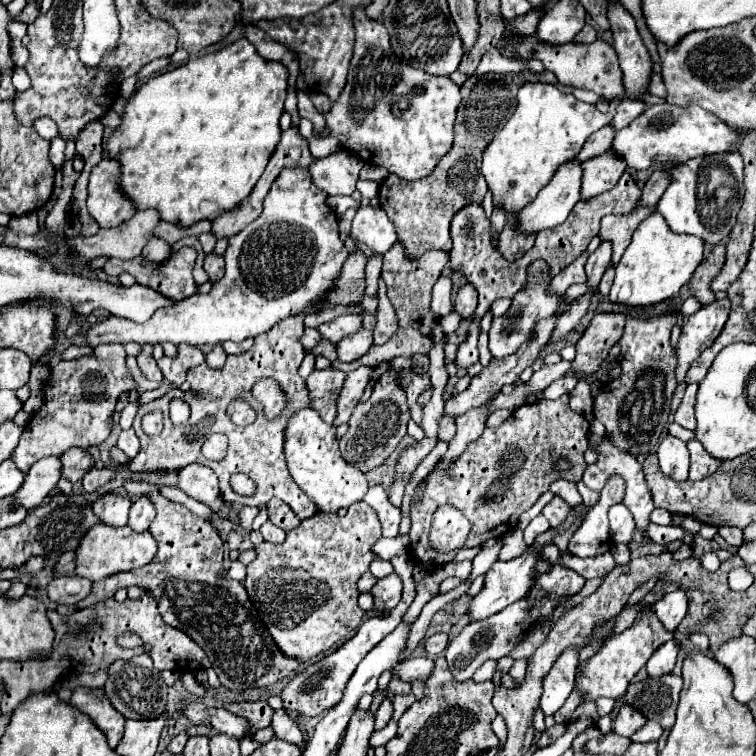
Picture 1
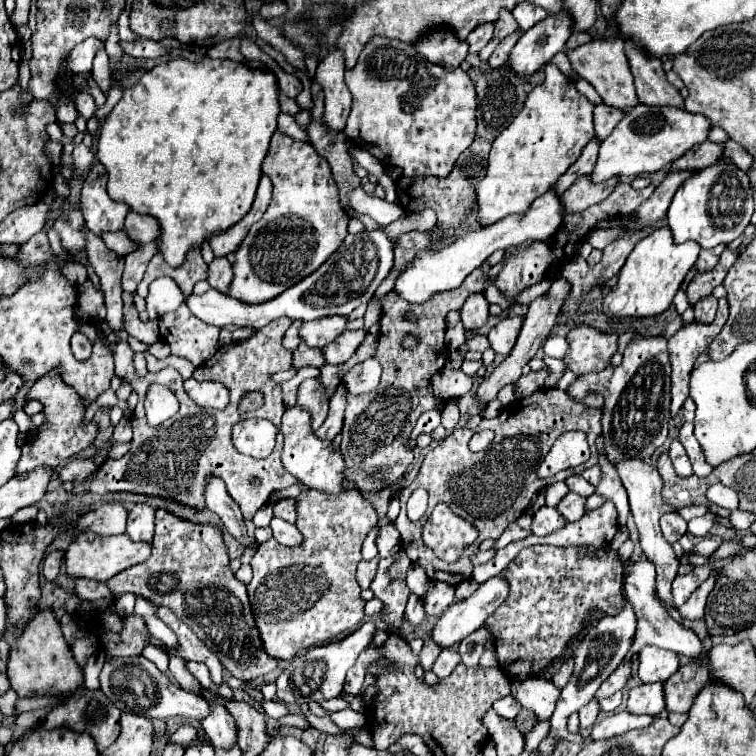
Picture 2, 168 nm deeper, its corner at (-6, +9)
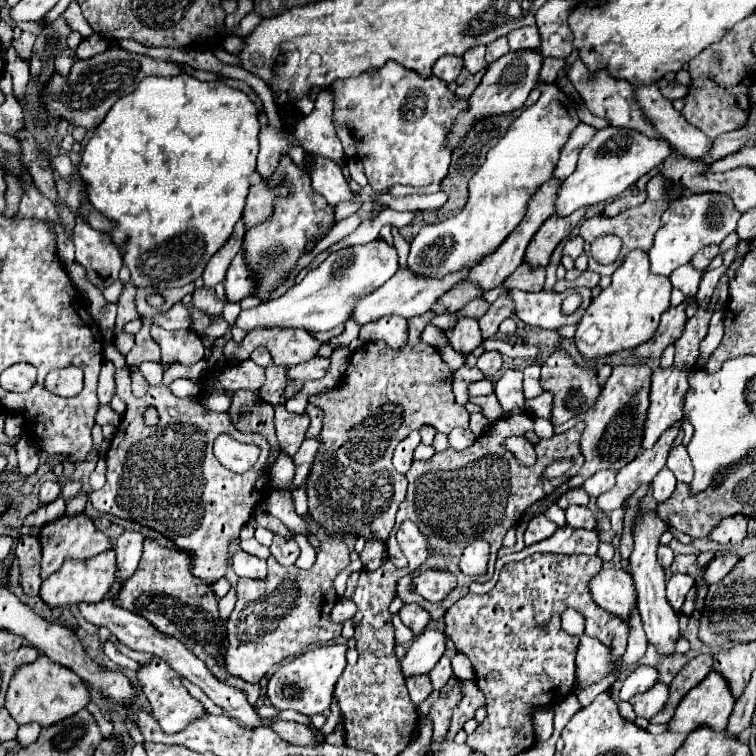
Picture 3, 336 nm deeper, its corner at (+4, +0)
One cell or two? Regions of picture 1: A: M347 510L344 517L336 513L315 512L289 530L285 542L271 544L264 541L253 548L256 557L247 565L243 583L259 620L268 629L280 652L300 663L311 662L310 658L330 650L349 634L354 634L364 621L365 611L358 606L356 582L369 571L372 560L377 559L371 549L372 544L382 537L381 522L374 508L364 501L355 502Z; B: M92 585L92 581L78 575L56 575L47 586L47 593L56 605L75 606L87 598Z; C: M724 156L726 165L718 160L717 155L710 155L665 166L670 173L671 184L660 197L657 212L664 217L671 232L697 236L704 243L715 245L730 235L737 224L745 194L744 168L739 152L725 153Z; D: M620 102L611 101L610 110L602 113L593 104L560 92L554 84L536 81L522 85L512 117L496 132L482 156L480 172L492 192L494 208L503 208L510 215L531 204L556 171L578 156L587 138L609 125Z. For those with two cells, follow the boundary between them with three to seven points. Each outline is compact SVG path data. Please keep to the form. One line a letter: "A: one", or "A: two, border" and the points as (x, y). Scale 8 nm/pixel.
A: one
B: one
C: one
D: one

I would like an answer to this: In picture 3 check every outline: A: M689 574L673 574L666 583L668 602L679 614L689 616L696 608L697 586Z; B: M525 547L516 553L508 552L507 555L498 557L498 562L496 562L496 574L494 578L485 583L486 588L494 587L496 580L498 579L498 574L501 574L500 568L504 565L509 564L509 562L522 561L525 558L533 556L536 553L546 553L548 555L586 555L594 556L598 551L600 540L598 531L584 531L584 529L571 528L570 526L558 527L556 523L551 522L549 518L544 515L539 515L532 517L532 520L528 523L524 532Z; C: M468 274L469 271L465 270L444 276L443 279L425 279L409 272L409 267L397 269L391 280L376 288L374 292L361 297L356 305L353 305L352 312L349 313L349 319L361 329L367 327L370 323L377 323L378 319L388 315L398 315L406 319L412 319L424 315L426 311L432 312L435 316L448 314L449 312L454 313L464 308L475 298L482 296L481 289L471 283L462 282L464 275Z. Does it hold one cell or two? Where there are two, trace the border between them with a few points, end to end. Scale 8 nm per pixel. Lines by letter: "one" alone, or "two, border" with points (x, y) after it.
A: two, border (694, 584), (685, 595), (678, 612)
B: two, border (559, 527), (545, 539), (525, 546)
C: two, border (461, 282), (446, 291), (429, 310)

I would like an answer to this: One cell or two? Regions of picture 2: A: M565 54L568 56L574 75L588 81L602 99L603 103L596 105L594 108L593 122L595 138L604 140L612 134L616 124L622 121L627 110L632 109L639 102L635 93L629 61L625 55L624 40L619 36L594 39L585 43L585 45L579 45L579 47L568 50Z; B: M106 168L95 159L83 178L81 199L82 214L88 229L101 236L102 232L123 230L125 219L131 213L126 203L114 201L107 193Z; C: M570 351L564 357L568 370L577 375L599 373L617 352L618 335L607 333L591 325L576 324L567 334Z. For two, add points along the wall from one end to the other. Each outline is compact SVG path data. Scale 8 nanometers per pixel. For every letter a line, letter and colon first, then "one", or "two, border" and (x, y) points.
A: two, border (603, 102), (615, 106), (626, 110)
B: one
C: one

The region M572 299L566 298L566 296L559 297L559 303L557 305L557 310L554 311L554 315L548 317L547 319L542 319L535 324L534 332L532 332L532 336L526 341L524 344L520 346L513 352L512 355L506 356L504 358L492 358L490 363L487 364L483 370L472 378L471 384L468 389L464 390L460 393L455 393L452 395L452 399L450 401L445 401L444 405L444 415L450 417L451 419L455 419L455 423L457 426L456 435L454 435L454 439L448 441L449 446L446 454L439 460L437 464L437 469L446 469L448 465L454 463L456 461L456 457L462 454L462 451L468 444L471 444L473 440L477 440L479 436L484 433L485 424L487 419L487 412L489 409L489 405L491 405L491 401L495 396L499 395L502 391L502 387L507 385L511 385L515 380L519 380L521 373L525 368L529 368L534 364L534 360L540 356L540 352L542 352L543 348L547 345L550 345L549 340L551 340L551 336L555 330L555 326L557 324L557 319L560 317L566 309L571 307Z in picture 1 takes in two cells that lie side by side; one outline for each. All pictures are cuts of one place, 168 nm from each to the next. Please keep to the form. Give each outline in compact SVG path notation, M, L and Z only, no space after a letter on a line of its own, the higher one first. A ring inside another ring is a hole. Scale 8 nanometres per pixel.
M566 296L559 297L559 303L557 305L557 310L554 311L554 315L538 321L538 323L535 324L532 336L524 341L524 344L522 344L516 352L500 359L493 357L490 363L487 364L477 376L472 378L471 384L467 390L465 389L460 393L454 392L452 399L450 401L445 401L444 415L451 419L459 419L460 415L464 415L466 411L471 411L471 408L481 407L481 404L486 403L487 400L495 398L495 396L501 393L502 387L506 384L511 385L515 380L519 380L523 370L531 367L534 364L534 360L540 356L540 352L542 352L543 348L550 345L549 340L551 340L551 336L555 330L557 319L566 312L567 308L571 307L571 302L573 302L573 300L568 297L566 298Z
M487 400L486 403L481 404L481 407L471 408L471 411L466 411L464 415L460 415L459 419L455 419L457 426L456 435L454 439L448 441L449 446L446 454L439 460L437 469L446 469L448 465L456 461L456 457L462 454L462 451L473 440L477 440L479 436L484 433L487 419L487 412L492 400Z

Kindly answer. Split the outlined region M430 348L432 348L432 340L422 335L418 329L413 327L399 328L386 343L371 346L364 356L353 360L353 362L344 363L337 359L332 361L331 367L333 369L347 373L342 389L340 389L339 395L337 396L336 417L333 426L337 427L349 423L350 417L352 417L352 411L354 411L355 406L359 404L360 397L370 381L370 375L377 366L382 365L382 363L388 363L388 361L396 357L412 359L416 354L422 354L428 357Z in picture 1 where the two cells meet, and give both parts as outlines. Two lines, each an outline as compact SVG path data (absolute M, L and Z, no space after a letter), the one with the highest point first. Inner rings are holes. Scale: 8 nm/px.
M413 327L399 328L396 333L392 334L390 340L382 345L371 346L364 356L350 363L340 362L336 359L332 361L331 367L345 373L353 372L362 366L377 368L382 363L388 363L396 357L412 359L416 354L428 357L430 348L432 348L432 340L422 335L418 329Z
M362 366L347 373L342 389L337 396L336 417L333 426L337 427L349 423L352 411L359 404L360 397L364 393L374 369Z

